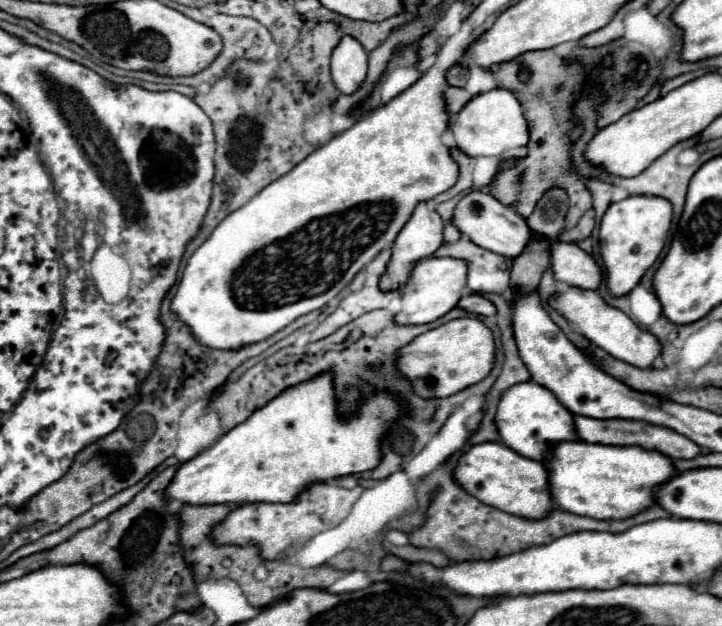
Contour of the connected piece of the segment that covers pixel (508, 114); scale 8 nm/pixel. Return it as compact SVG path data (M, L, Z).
M495 88L469 100L461 108L461 112L455 114L451 130L457 140L457 148L461 148L469 156L499 156L509 148L521 148L527 144L523 108L519 100L513 98L513 94L505 88Z

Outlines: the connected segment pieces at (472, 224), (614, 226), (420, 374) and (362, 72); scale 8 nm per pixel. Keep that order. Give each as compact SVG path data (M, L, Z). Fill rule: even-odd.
M473 190L459 200L459 204L453 210L451 224L457 226L459 232L463 236L467 236L471 242L475 242L477 246L503 254L507 258L519 256L519 252L525 248L525 244L529 242L529 236L531 236L523 216L519 216L511 206L501 204L489 192L481 192L481 190Z
M629 196L607 208L599 228L599 248L605 264L607 288L613 296L629 294L655 264L665 246L671 220L673 204L659 196Z
M457 318L439 328L433 328L397 354L399 372L411 380L413 388L423 398L445 398L481 382L493 368L495 340L493 332L479 318Z
M343 38L333 50L331 76L341 94L353 94L363 84L367 76L367 52L355 38Z

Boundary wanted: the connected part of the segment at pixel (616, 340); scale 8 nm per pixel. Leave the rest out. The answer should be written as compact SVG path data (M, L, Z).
M567 288L565 292L555 294L551 298L551 306L559 314L563 314L567 322L571 322L581 336L585 336L589 342L593 342L595 346L599 346L601 350L605 350L617 360L623 360L637 368L653 368L655 360L661 358L661 352L663 352L661 342L651 332L635 326L635 322L625 312L609 306L599 292Z

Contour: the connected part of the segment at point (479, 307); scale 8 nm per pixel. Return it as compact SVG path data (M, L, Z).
M471 294L471 296L467 296L467 298L461 298L459 300L459 304L457 304L459 308L463 308L463 310L467 310L467 312L475 312L475 314L481 314L481 316L495 316L495 306L493 306L493 302L489 302L485 296L481 296L481 294Z

